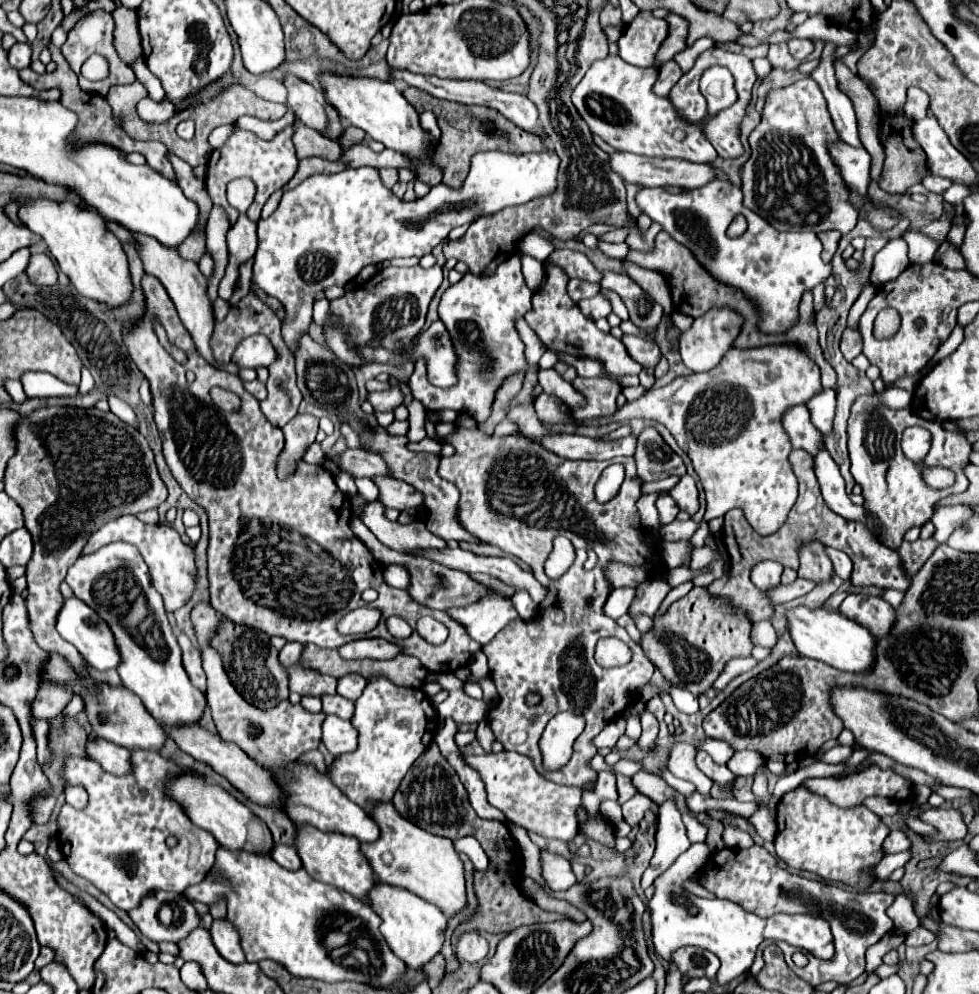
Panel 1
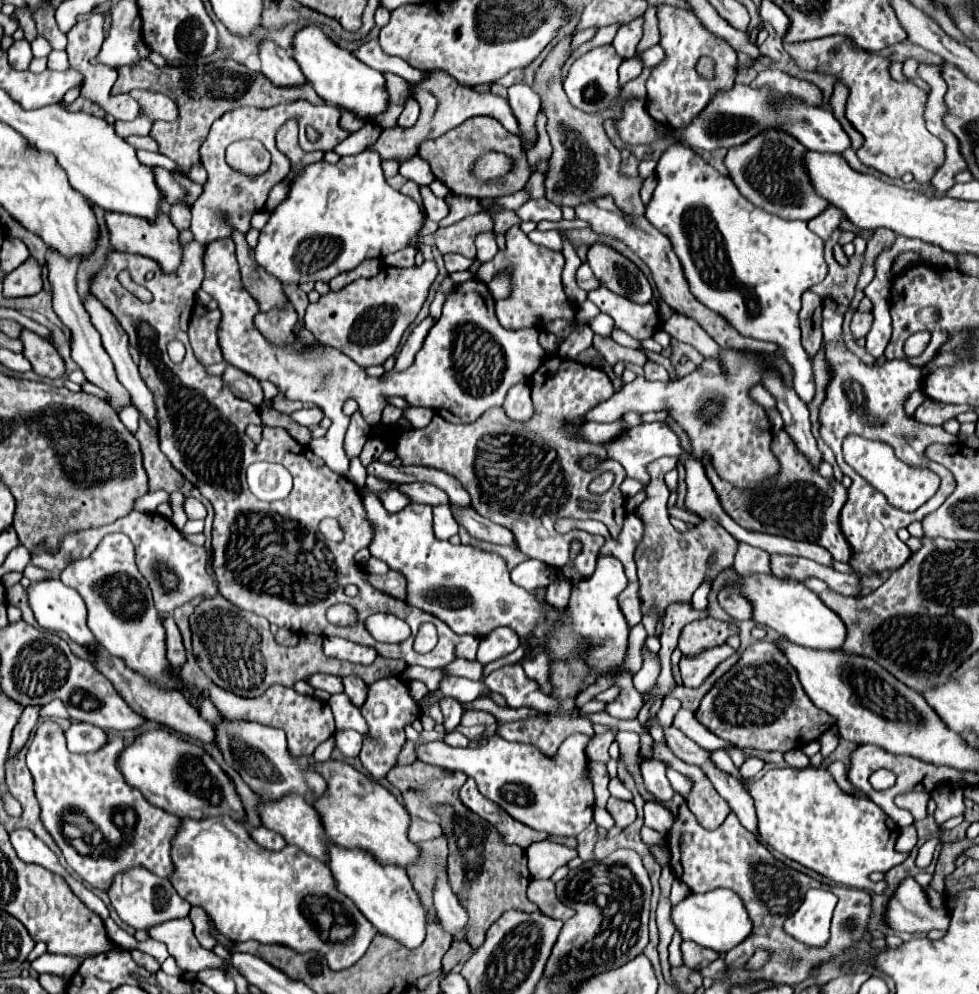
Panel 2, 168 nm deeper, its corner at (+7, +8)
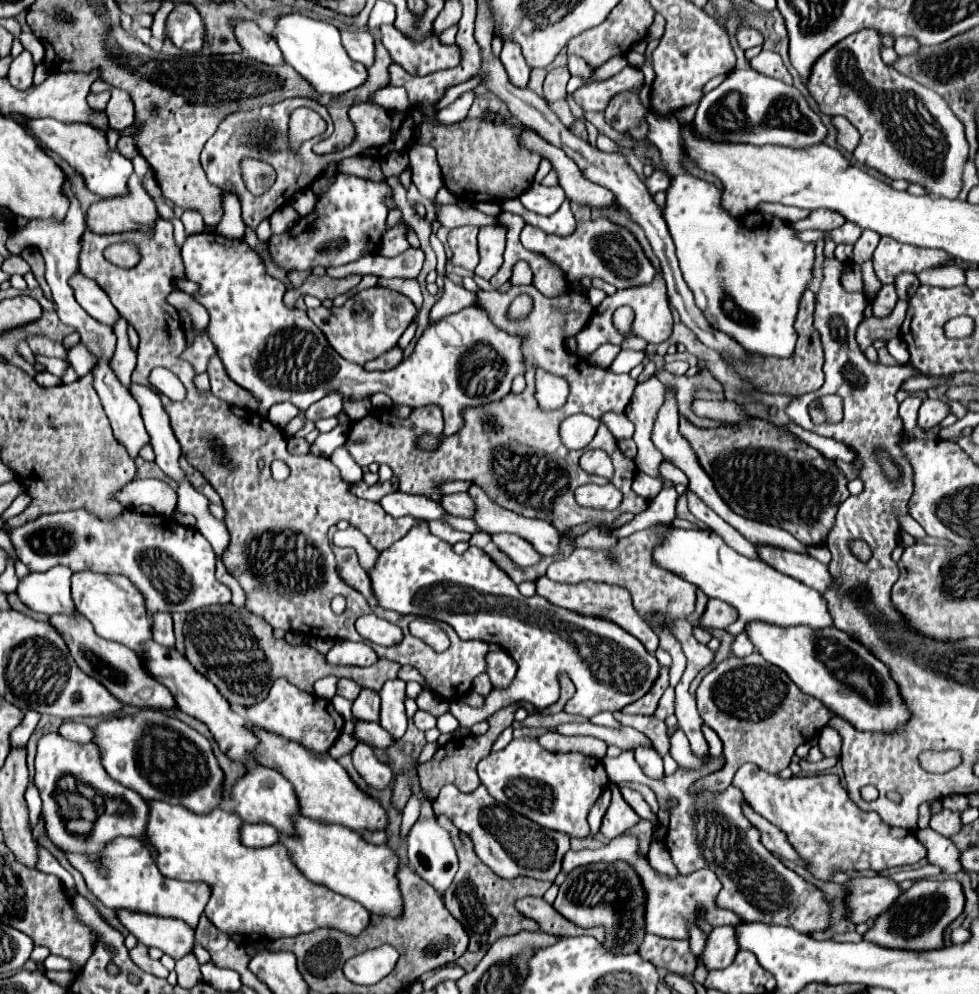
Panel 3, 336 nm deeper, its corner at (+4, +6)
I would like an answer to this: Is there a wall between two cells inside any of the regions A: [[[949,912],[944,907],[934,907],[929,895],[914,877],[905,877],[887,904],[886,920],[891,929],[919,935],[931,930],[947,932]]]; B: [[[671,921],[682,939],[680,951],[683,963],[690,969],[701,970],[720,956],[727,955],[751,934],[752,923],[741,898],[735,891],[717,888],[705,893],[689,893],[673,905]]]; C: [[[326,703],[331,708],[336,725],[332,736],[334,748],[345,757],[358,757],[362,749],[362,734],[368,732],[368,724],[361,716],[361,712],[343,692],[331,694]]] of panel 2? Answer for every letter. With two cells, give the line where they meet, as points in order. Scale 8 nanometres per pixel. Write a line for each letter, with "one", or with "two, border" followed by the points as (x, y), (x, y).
A: one
B: two, border (682, 941), (693, 940), (720, 955)
C: two, border (336, 728), (354, 729), (361, 734)

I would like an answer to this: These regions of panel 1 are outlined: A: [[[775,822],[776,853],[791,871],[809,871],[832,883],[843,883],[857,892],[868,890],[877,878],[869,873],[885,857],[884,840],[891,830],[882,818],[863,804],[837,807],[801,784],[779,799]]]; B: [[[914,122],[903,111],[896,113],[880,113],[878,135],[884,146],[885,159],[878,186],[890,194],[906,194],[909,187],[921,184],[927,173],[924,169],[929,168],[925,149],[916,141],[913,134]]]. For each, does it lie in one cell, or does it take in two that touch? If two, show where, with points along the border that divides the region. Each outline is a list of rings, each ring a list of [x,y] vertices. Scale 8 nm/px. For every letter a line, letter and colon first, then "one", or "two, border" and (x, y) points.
A: one
B: one

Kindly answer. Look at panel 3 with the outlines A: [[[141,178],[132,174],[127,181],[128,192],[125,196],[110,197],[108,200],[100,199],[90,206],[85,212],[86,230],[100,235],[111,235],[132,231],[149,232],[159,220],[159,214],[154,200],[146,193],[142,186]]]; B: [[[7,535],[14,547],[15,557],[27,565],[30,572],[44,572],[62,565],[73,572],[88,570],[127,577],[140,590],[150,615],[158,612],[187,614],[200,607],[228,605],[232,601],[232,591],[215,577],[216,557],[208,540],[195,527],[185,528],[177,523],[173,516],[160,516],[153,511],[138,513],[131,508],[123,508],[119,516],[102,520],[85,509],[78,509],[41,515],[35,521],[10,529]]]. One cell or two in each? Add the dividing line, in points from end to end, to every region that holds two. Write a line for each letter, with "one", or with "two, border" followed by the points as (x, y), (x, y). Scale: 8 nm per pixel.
A: one
B: one

